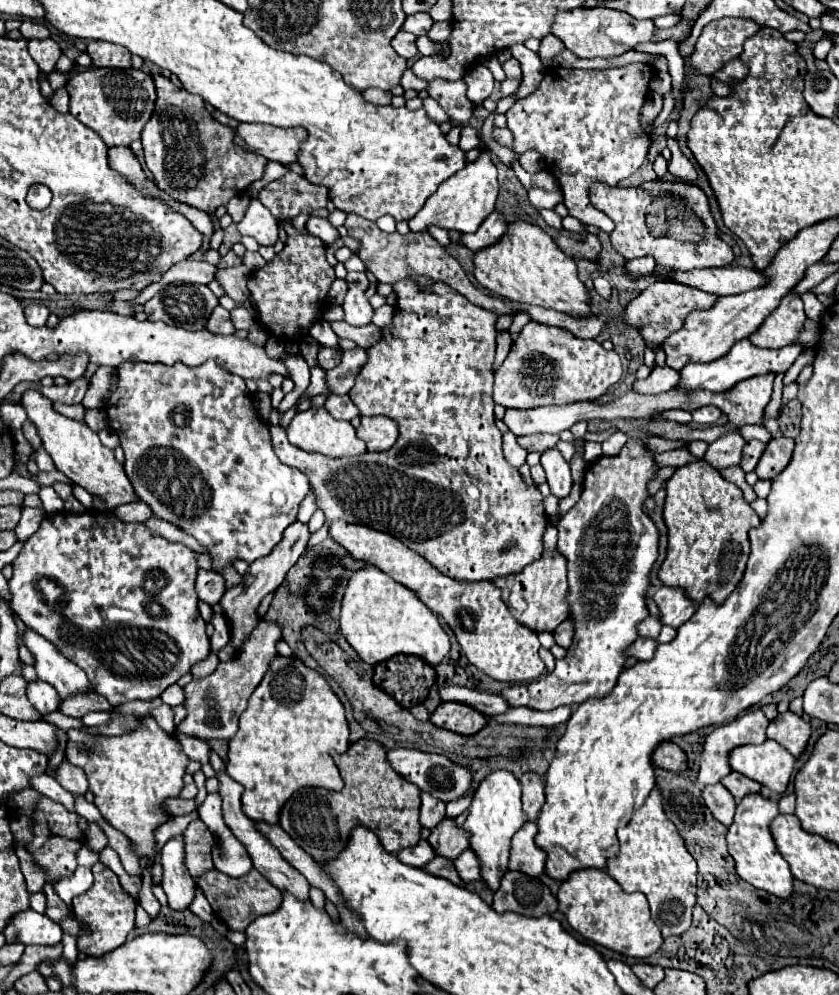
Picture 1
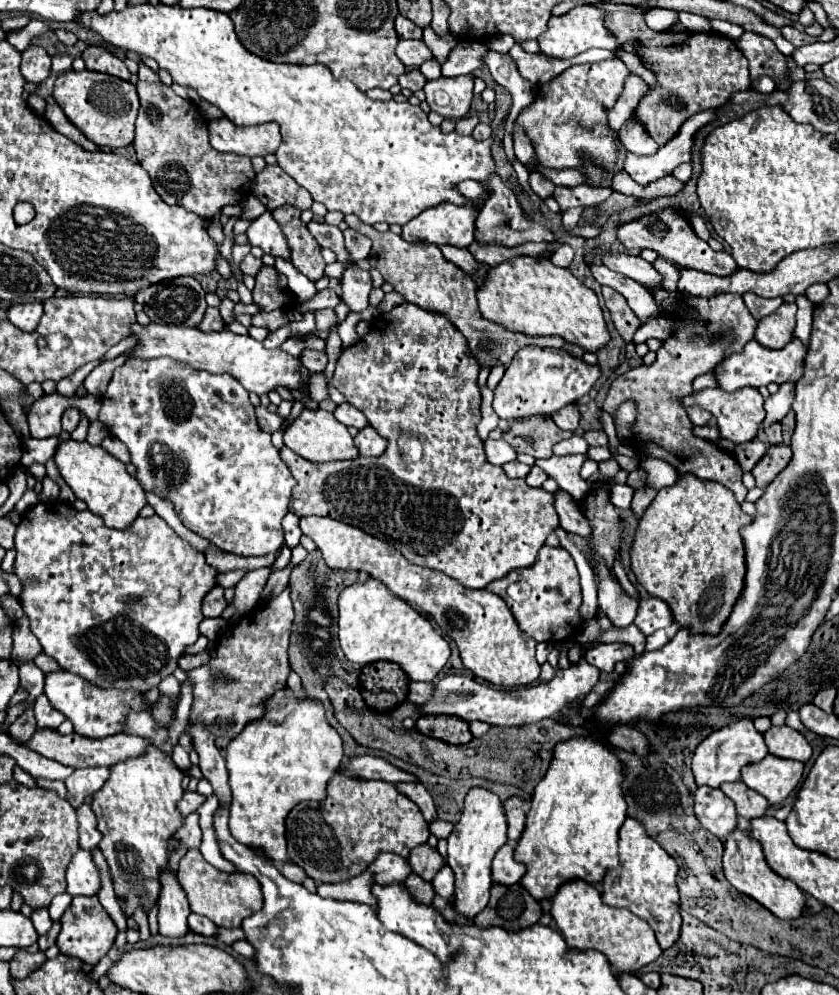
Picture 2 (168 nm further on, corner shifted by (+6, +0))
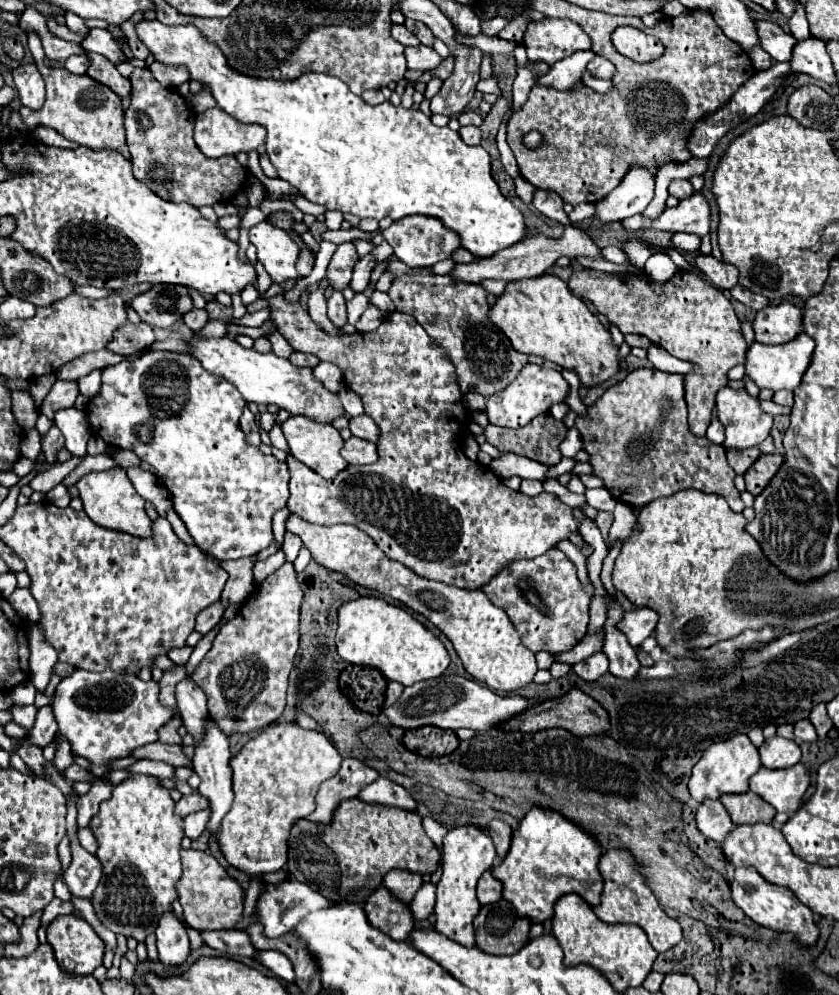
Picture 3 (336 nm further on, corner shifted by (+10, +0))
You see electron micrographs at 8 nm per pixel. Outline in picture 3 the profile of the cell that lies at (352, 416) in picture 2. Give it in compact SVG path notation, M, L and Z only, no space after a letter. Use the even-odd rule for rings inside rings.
M369 415L353 417L349 421L349 429L359 439L365 439L365 441L371 441L371 443L377 443L377 439L379 439L379 427Z

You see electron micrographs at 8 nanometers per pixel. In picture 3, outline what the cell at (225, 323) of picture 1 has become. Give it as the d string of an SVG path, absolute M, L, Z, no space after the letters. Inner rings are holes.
M191 309L183 315L183 323L191 329L191 331L199 331L205 327L205 323L209 321L207 311L205 309Z

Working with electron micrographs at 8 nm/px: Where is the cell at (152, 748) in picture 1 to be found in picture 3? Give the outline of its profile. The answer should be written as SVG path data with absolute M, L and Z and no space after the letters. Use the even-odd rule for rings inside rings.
M133 775L127 781L115 785L113 797L101 803L99 813L91 819L89 827L99 843L97 859L103 863L103 877L93 891L91 903L99 921L115 935L133 937L135 941L145 941L149 933L155 931L163 913L171 911L177 899L177 881L181 879L181 839L183 839L183 819L173 813L175 801L169 791L157 783L151 775Z

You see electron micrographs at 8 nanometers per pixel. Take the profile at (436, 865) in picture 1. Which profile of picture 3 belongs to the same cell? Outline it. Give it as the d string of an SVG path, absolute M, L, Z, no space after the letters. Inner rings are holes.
M379 887L363 907L369 923L395 941L405 941L413 931L413 917L409 915L409 905L393 901L393 895Z

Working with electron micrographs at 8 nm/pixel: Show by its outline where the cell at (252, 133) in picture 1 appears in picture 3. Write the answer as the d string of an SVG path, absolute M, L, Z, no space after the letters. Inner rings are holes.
M213 107L197 115L193 139L203 155L215 159L257 149L265 143L265 129L261 125L245 125L223 109Z

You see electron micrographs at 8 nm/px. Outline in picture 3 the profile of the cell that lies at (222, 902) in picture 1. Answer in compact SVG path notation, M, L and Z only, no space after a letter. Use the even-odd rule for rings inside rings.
M181 849L183 875L177 883L179 901L185 911L187 923L197 931L217 931L231 929L243 915L243 889L227 875L227 871L217 863L213 855L197 849Z

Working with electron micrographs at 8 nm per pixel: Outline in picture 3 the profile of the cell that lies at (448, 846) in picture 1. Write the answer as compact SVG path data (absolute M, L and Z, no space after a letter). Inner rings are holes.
M389 871L389 875L385 875L385 879L383 879L385 889L401 903L411 903L413 895L421 887L421 883L423 883L421 875L413 875L409 871Z

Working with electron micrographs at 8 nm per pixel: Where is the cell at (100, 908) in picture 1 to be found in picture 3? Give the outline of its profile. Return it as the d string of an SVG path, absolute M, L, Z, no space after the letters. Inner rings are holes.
M57 917L47 927L47 943L53 947L59 967L69 975L91 975L103 965L105 945L81 917Z

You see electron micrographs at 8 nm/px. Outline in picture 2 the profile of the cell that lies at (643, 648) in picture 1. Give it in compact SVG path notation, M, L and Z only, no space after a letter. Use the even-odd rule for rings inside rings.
M601 643L601 647L595 647L595 649L591 649L587 653L587 659L597 669L609 673L609 671L613 671L615 663L627 661L633 655L635 655L635 651L629 645L621 645L621 643Z

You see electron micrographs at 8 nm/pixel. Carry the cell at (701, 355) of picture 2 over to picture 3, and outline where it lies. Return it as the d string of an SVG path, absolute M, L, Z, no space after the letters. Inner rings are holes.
M635 369L589 405L585 415L577 415L575 427L581 433L583 451L589 455L593 475L599 477L613 499L621 503L643 509L653 499L683 489L699 489L725 497L735 513L745 509L733 485L735 471L725 459L725 449L695 437L687 427L683 375Z

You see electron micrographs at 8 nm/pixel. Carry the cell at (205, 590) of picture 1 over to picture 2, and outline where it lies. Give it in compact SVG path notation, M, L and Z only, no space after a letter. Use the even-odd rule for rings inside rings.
M217 585L203 599L203 615L205 617L219 617L225 607L227 607L227 603L223 599L223 587Z

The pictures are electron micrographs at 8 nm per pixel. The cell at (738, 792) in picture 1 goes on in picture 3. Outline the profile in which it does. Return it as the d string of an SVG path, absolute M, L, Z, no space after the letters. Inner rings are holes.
M751 791L745 795L725 795L721 803L729 811L729 817L735 825L771 823L775 817L775 809L767 801L763 801L757 793Z

